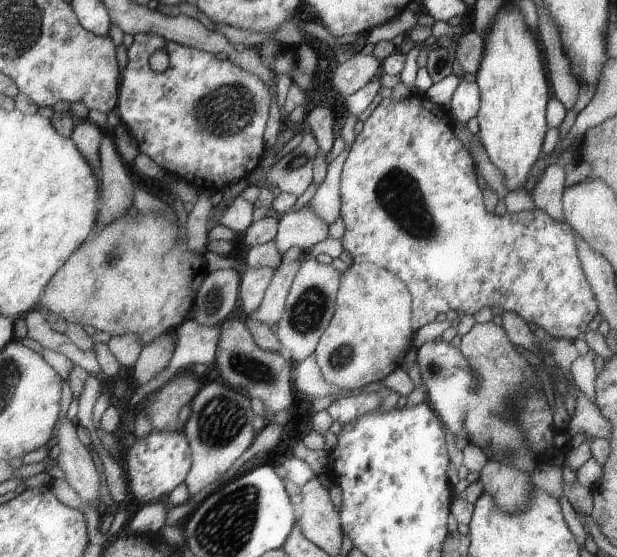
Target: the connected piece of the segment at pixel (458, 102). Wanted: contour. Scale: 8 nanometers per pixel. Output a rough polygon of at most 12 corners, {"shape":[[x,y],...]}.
{"shape":[[463,80],[449,107],[456,121],[466,123],[477,116],[481,88]]}

